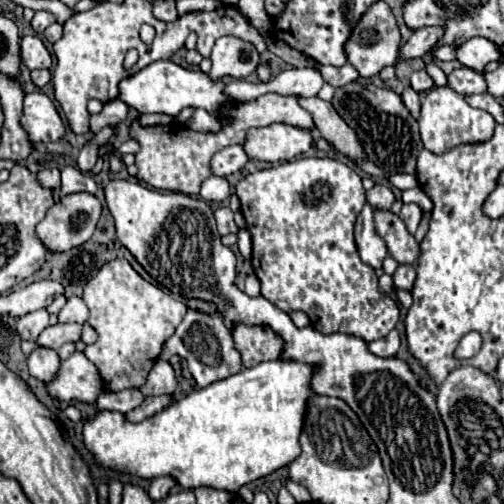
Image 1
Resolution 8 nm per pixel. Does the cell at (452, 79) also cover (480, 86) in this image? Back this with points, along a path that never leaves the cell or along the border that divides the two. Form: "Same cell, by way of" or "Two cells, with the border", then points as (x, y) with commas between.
Same cell, by way of (461, 87)

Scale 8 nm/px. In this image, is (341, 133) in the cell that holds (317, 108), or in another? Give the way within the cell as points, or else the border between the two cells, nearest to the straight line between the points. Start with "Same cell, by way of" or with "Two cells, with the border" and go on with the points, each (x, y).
Same cell, by way of (330, 123)

